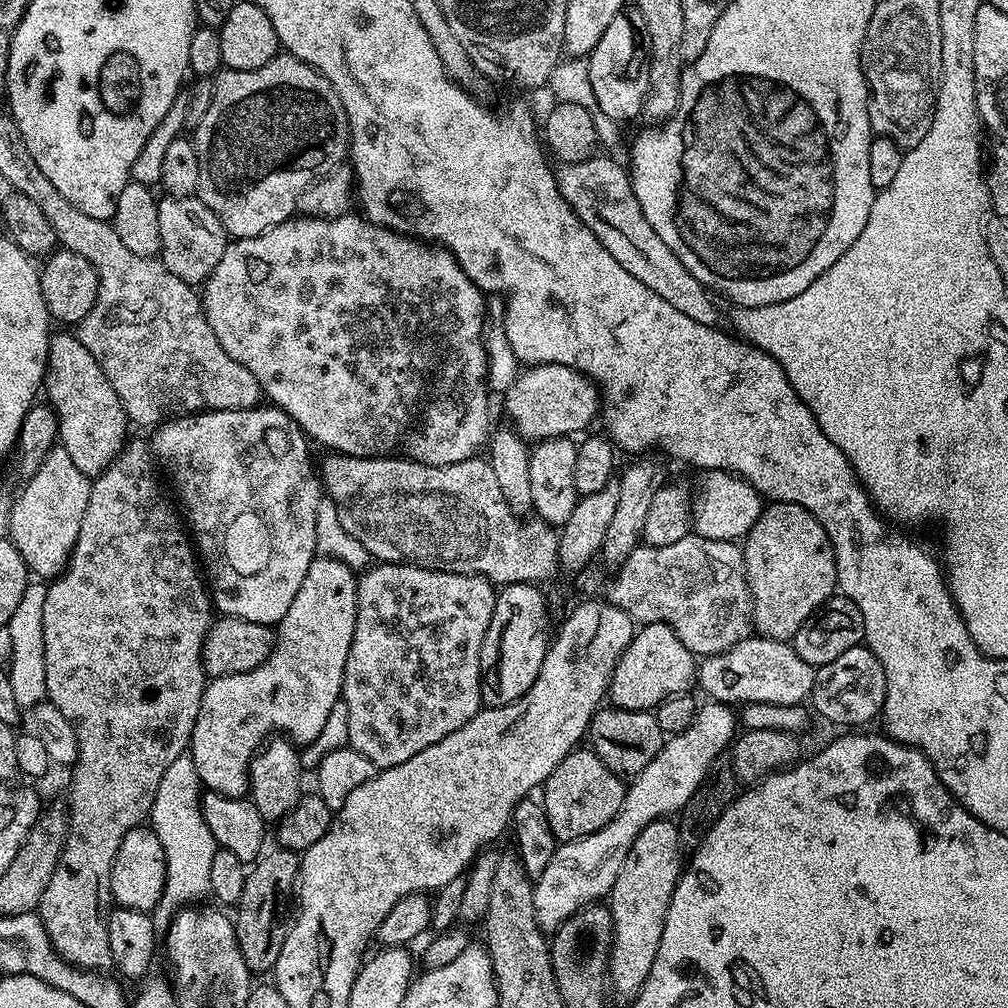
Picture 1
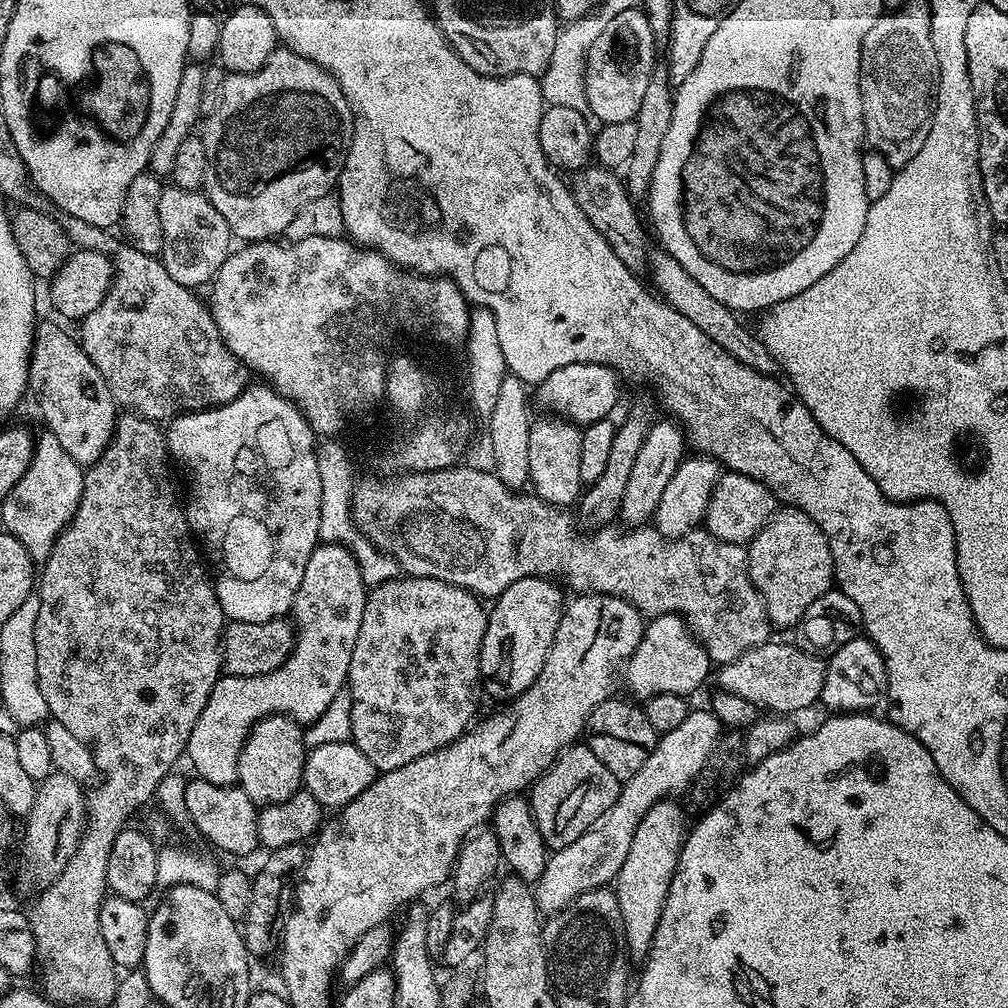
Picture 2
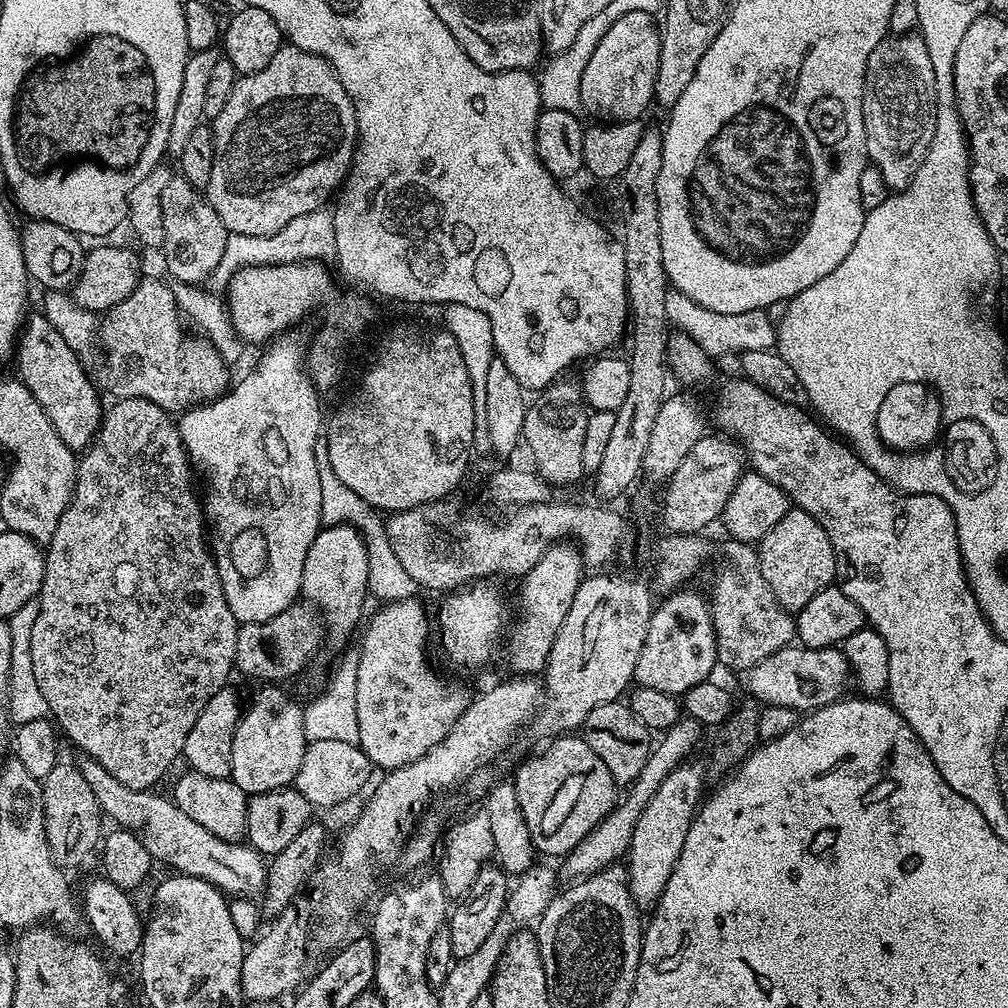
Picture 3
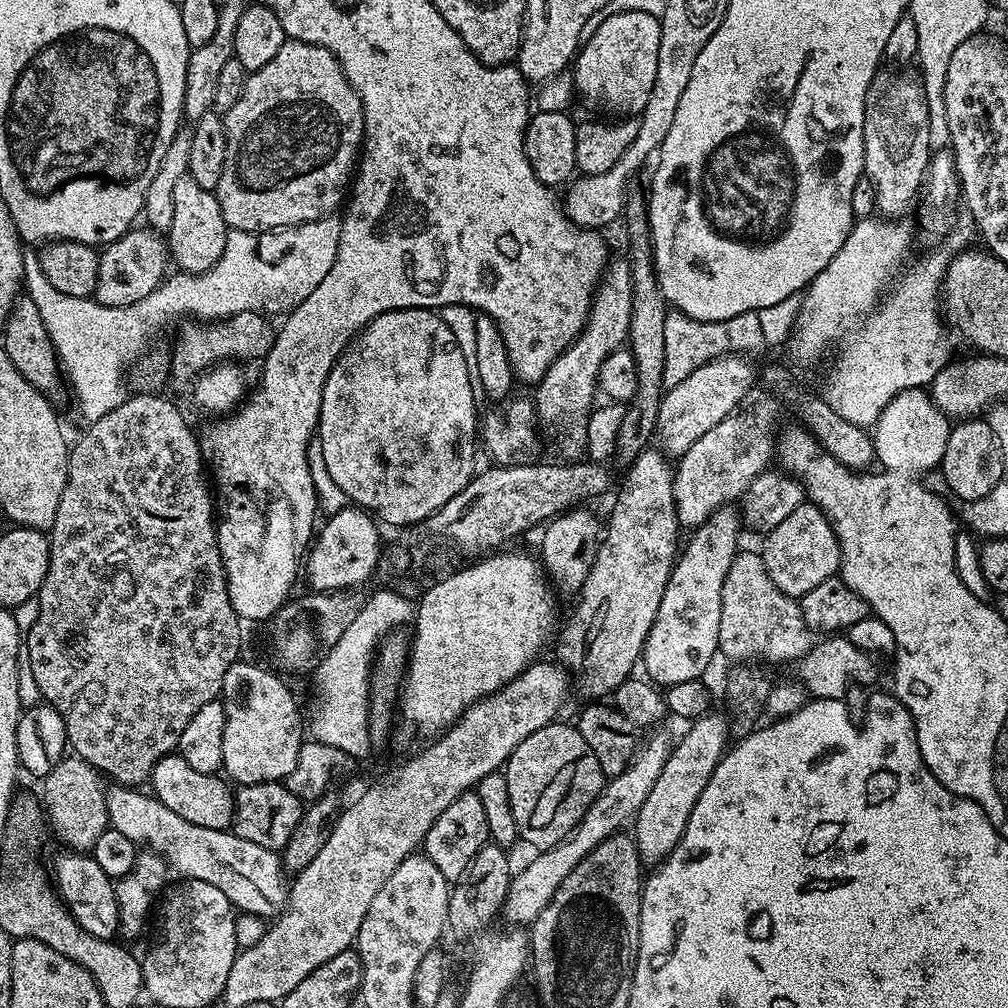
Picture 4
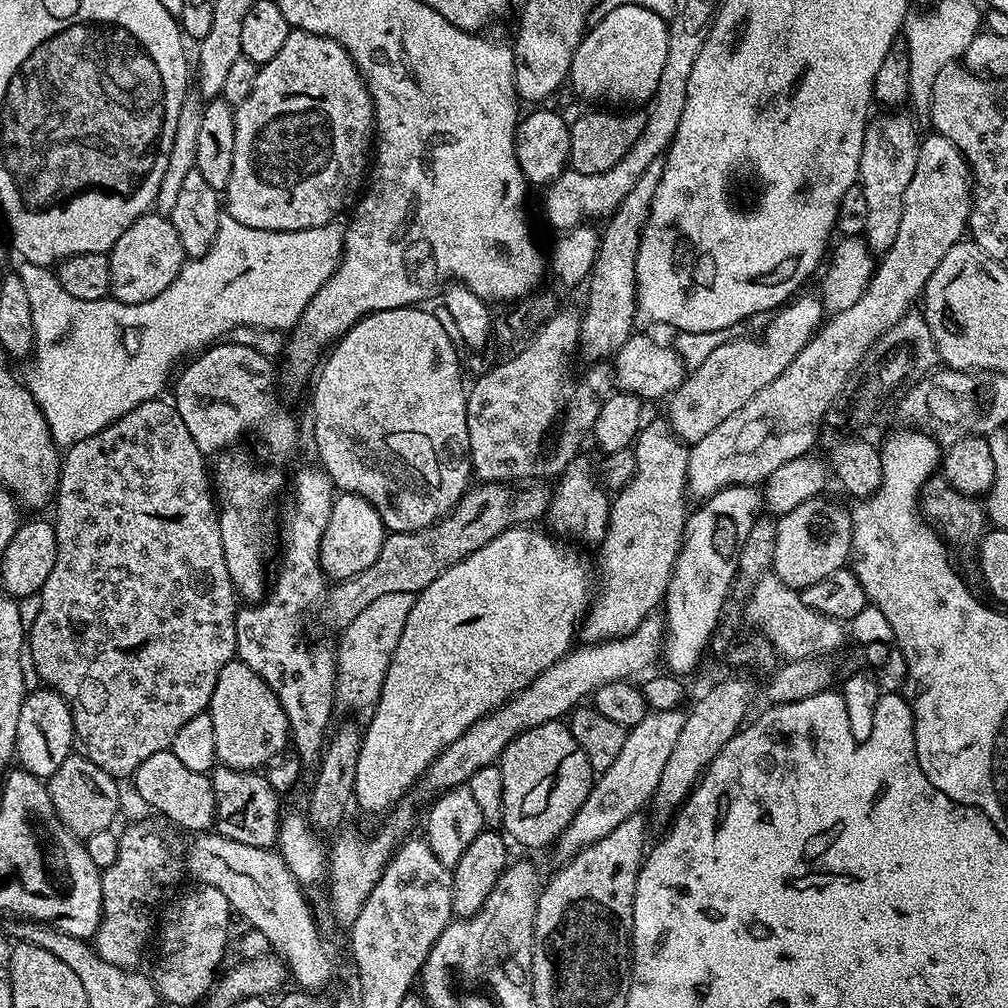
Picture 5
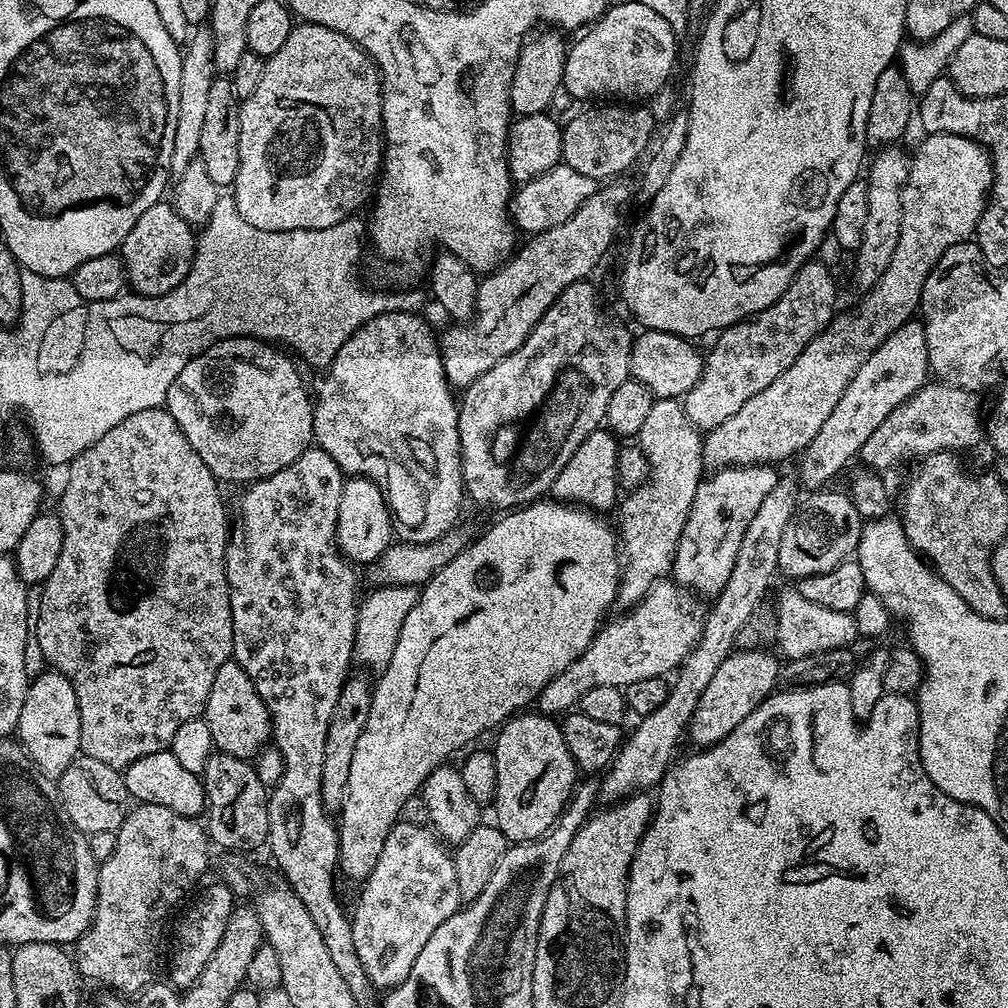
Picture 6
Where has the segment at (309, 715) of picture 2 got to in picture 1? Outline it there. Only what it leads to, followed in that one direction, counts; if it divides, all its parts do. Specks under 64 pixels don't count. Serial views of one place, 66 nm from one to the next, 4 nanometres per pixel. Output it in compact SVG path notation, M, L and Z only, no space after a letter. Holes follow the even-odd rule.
M317 555L310 570L306 570L306 578L302 578L302 586L298 586L298 594L294 594L294 602L290 602L290 610L275 625L276 642L268 657L254 670L246 670L246 674L218 676L207 681L190 745L194 770L198 770L198 778L207 791L243 797L249 791L248 767L252 765L252 757L273 734L283 734L297 746L318 738L330 710L342 700L346 658L358 614L357 579L357 573L348 565Z

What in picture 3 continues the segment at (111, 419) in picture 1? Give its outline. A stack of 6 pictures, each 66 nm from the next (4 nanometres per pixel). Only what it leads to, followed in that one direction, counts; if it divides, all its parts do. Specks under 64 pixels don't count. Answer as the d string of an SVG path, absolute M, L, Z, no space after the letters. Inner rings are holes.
M42 314L29 315L22 325L18 343L14 349L16 360L15 375L38 398L46 418L58 430L58 438L66 442L73 452L80 454L96 439L102 419L102 404L100 396L92 389L90 381L84 377L80 369L77 353L66 346L62 334L54 330L54 326Z

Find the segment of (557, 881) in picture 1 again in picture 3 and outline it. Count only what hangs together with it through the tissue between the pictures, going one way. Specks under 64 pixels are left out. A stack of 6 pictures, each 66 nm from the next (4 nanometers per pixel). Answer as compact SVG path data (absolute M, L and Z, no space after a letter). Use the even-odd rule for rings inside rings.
M682 718L673 728L669 728L655 741L651 754L646 758L646 766L642 766L642 774L638 774L638 778L625 791L628 793L625 796L623 793L622 799L601 820L598 827L574 851L563 857L564 872L566 875L572 876L568 878L592 876L596 872L601 872L606 866L617 863L627 853L630 838L634 834L634 826L638 822L638 818L642 818L642 810L646 810L646 802L650 802L650 798L654 798L654 790L658 790L658 786L662 786L662 782L666 782L668 775L680 763L691 757L688 755L700 744L700 732L702 732L702 726L697 720Z

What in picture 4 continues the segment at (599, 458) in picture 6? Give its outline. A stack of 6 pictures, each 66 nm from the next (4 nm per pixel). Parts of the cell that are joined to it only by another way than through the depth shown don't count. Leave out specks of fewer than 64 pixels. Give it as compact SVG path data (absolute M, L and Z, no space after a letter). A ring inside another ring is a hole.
M576 506L552 517L543 529L544 541L540 544L538 556L547 579L557 593L579 593L596 561L596 550L602 539L602 524L601 521L599 524L595 514L587 512L588 510L587 507Z

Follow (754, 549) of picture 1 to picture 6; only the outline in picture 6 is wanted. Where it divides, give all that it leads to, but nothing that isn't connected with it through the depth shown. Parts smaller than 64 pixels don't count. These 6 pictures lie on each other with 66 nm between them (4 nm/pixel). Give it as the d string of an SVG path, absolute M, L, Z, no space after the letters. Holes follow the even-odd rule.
M816 490L808 497L803 497L791 522L786 526L786 534L782 534L782 546L778 546L779 571L791 578L801 580L814 574L826 574L826 570L834 570L843 560L855 557L856 548L860 545L862 519L855 509L849 493L828 492L832 490Z

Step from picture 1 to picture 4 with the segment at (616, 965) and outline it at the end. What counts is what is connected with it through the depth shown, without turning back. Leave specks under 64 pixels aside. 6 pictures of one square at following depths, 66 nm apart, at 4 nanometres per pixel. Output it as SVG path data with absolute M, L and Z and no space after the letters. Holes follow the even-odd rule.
M709 710L705 716L700 716L685 727L688 729L685 730L684 737L677 744L671 745L666 762L662 766L662 774L658 774L658 782L654 782L650 794L646 794L646 802L642 802L642 806L638 810L634 821L634 827L636 827L634 839L640 859L645 865L659 864L661 860L665 860L671 854L674 846L678 846L678 842L686 830L686 822L690 822L694 802L698 802L698 798L702 798L702 790L706 790L706 782L714 774L718 762L724 757L725 751L729 747L730 720L723 711L721 712Z

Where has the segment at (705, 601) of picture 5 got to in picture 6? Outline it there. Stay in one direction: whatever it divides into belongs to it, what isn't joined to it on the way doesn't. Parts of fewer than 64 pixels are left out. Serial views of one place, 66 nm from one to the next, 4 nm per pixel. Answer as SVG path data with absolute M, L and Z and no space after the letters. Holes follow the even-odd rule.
M741 464L717 468L711 473L713 476L708 474L701 479L672 563L671 575L675 583L687 586L700 596L715 598L720 595L726 582L730 582L730 570L734 570L746 526L750 526L754 514L758 514L758 506L762 506L766 494L774 490L778 479L776 471L767 464Z

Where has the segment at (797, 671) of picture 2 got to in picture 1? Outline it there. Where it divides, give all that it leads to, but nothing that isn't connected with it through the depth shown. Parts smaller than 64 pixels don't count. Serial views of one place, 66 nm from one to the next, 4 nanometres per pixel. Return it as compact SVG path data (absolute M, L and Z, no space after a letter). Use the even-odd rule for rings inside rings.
M753 634L747 640L738 642L728 652L703 657L698 664L698 688L700 684L701 690L708 695L705 697L729 706L745 704L801 705L811 695L814 676L815 669L799 658L791 643L771 640L759 634Z

